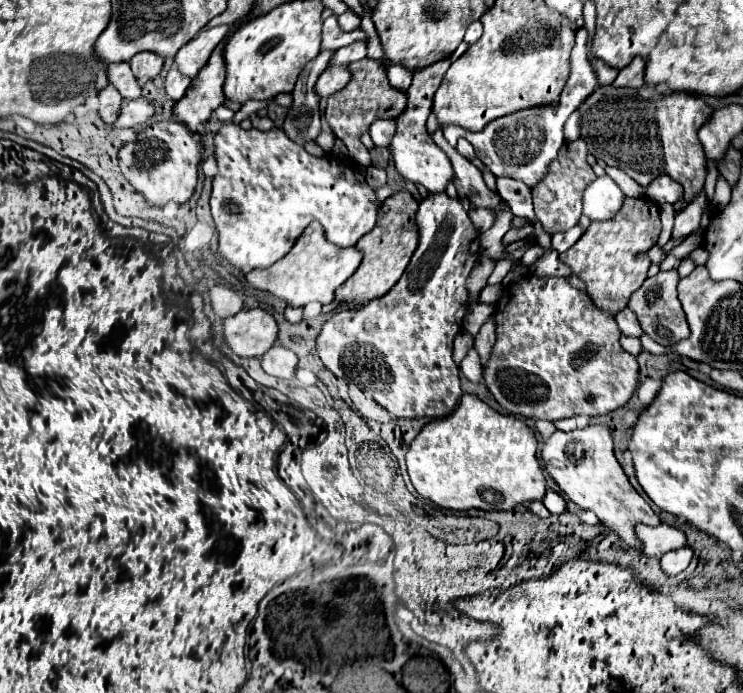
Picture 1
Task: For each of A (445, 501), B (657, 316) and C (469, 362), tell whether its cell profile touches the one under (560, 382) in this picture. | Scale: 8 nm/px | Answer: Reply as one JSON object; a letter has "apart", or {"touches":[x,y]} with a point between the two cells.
{"A":{"touches":[516,416]},"B":"apart","C":{"touches":[482,375]}}

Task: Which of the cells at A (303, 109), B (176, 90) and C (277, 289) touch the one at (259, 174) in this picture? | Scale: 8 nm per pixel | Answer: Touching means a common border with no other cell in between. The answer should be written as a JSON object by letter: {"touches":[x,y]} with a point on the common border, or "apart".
{"A":{"touches":[291,138]},"B":"apart","C":{"touches":[297,238]}}

